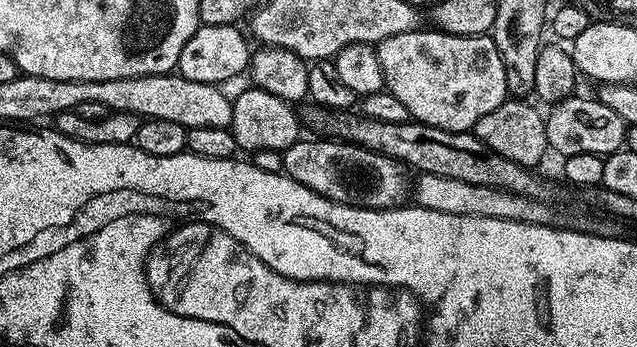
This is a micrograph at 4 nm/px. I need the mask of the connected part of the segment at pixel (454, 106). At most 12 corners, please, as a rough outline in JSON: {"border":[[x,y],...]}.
{"border":[[491,36],[375,46],[409,118],[475,130],[509,100]]}

